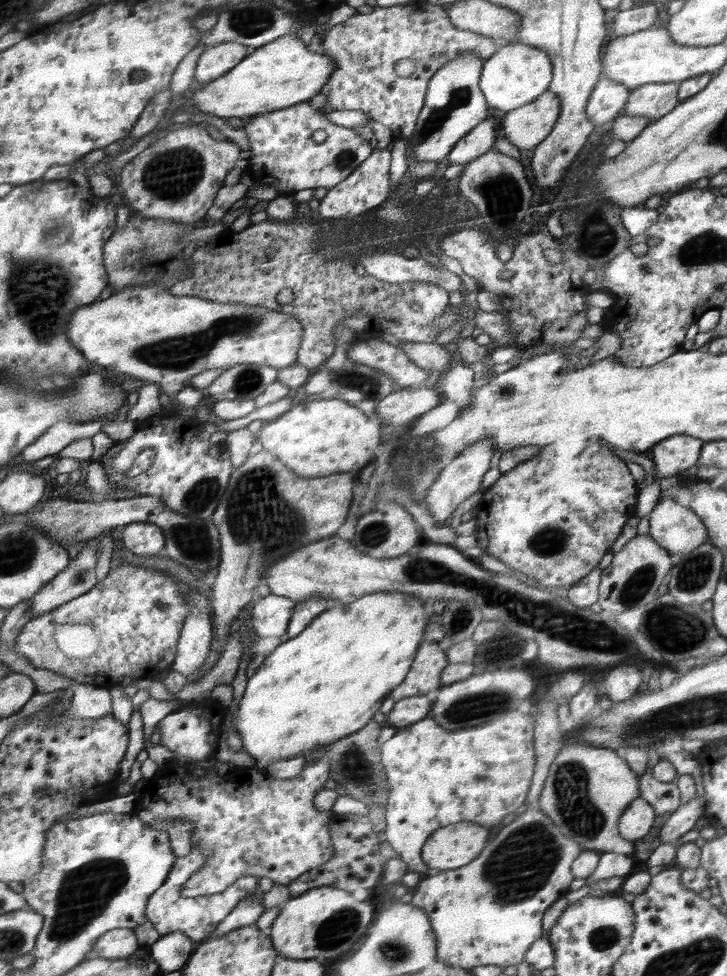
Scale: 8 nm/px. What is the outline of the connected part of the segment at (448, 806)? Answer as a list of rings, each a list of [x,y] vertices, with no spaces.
[[[508,711],[482,725],[462,730],[444,730],[432,717],[396,730],[394,736],[384,743],[382,766],[387,771],[388,795],[386,841],[408,865],[408,872],[421,876],[430,870],[422,858],[423,847],[436,830],[443,826],[466,821],[480,826],[496,826],[502,818],[527,800],[535,770],[534,743],[535,717],[532,712]]]

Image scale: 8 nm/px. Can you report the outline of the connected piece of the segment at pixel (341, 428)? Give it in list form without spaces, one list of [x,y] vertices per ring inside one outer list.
[[[314,400],[300,404],[258,431],[262,448],[276,454],[296,474],[328,476],[364,468],[380,444],[380,424],[362,414],[359,407],[343,400]]]

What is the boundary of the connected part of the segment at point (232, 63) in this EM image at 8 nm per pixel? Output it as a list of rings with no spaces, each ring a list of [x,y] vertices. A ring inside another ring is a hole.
[[[225,42],[210,47],[201,56],[197,80],[208,84],[234,70],[250,52],[249,46],[237,42]]]

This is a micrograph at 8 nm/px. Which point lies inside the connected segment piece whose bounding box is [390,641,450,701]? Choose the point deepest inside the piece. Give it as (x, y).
(425, 675)

